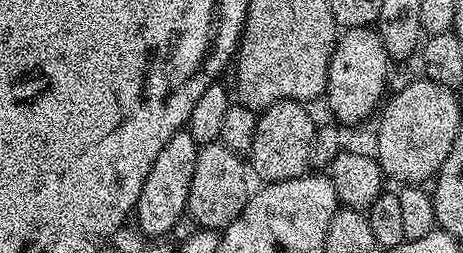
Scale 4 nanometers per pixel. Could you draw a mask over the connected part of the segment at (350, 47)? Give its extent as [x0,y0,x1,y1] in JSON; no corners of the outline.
[324,27,391,126]

